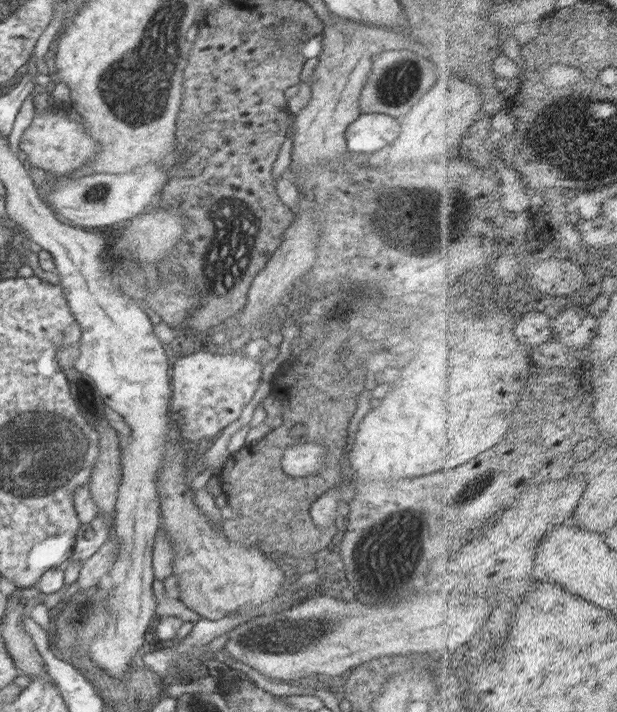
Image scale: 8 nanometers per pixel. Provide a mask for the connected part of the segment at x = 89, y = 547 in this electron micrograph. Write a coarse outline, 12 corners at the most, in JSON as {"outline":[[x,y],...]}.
{"outline":[[111,522],[81,524],[69,560],[84,562],[107,544]]}

